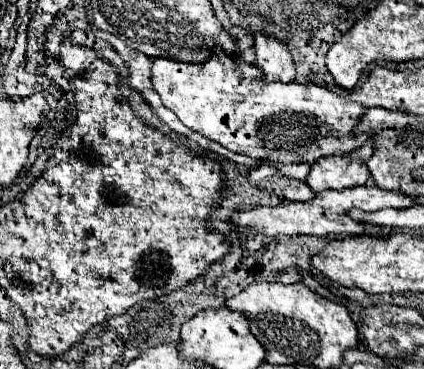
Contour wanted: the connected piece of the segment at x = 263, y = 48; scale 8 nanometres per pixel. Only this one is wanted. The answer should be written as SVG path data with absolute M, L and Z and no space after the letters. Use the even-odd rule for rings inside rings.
M265 33L255 35L257 49L257 67L265 73L265 81L295 81L295 65L287 45L279 39L273 39Z

